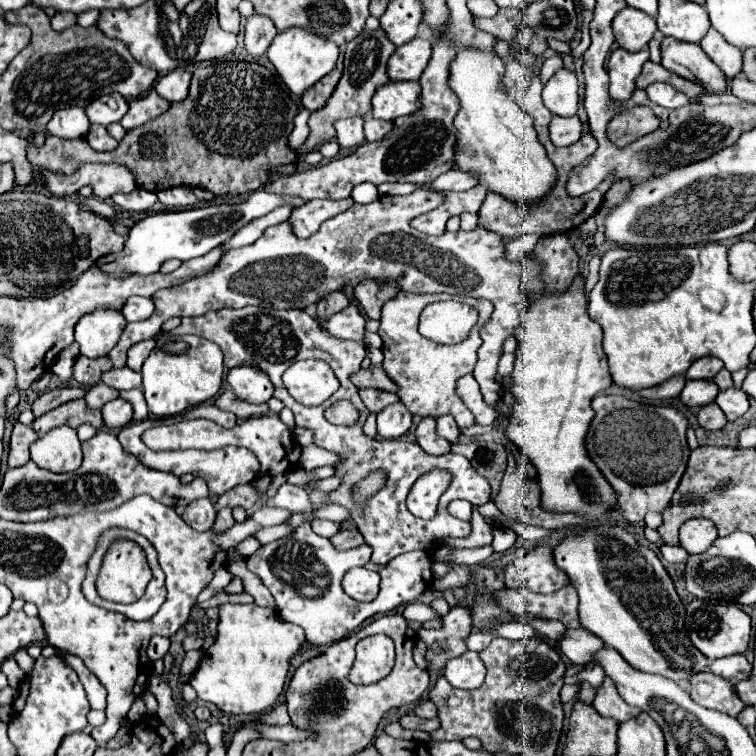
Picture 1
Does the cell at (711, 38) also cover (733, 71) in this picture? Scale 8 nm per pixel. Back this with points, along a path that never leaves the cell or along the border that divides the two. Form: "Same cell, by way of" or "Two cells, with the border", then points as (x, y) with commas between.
Same cell, by way of (727, 55)

